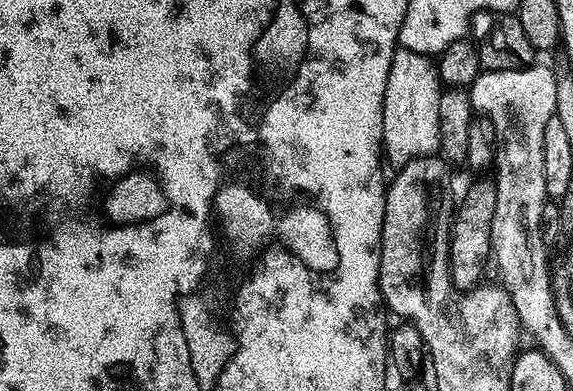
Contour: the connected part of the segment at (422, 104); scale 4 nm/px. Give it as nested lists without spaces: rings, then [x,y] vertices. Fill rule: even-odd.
[[[396,49],[389,64],[389,80],[385,84],[383,105],[383,154],[392,162],[392,167],[403,166],[414,158],[429,158],[438,151],[439,129],[437,128],[437,104],[441,93],[438,65],[428,55]]]

